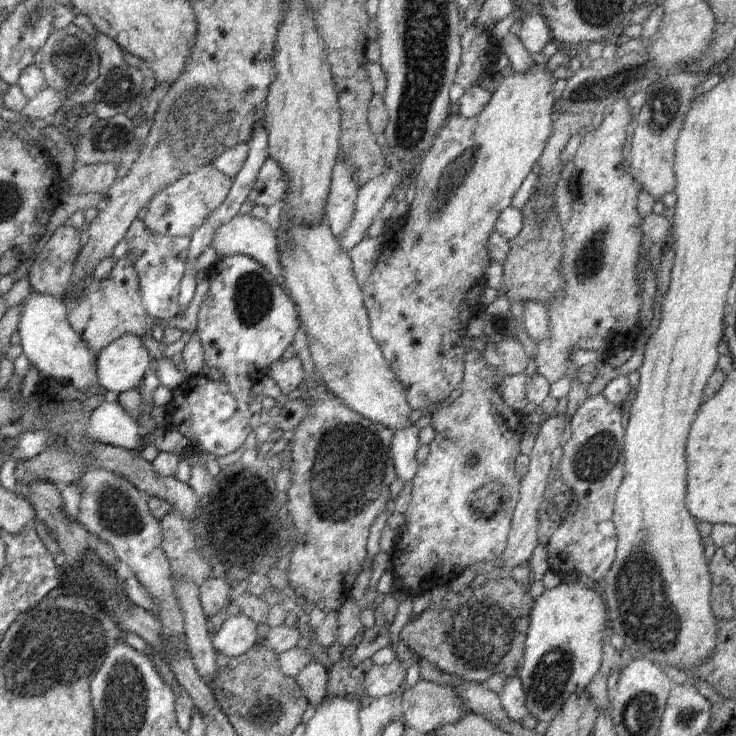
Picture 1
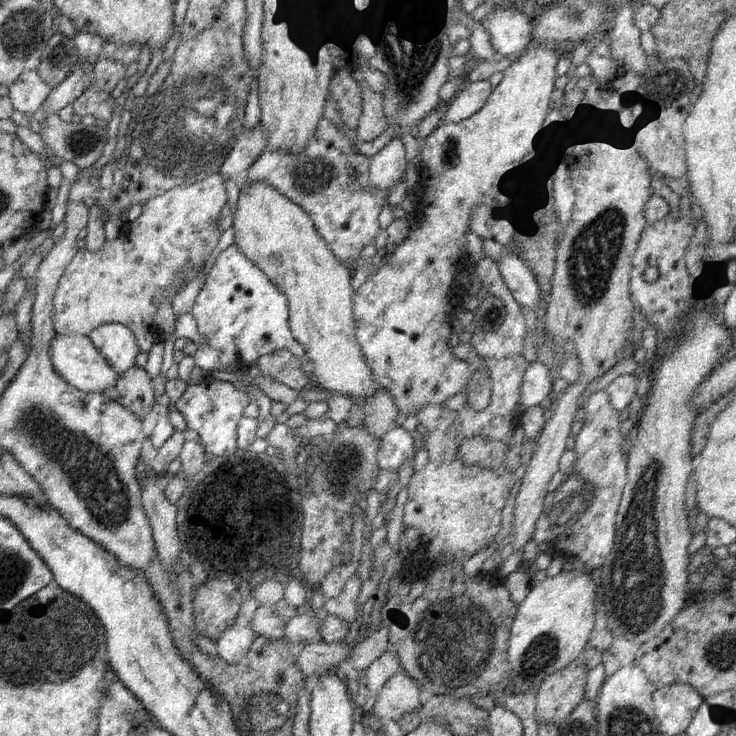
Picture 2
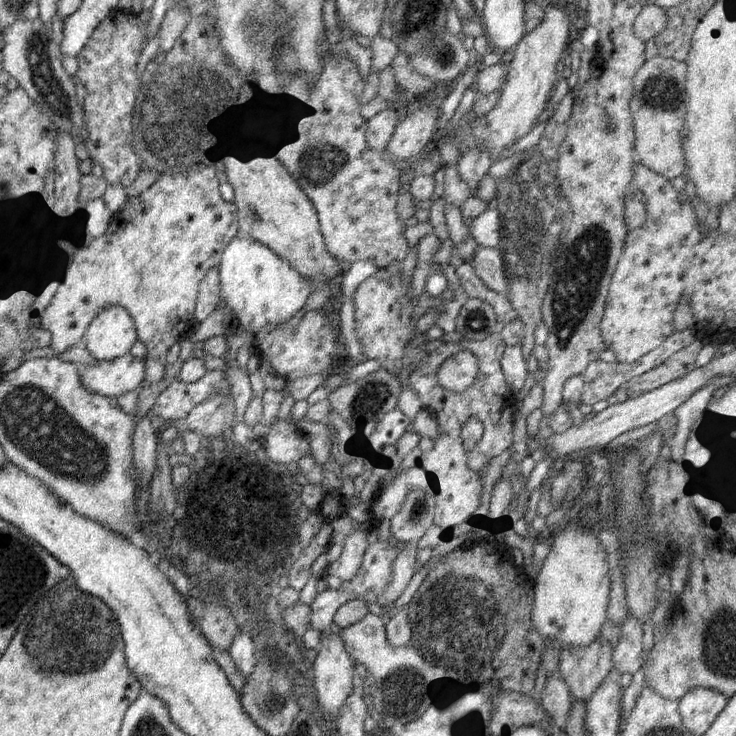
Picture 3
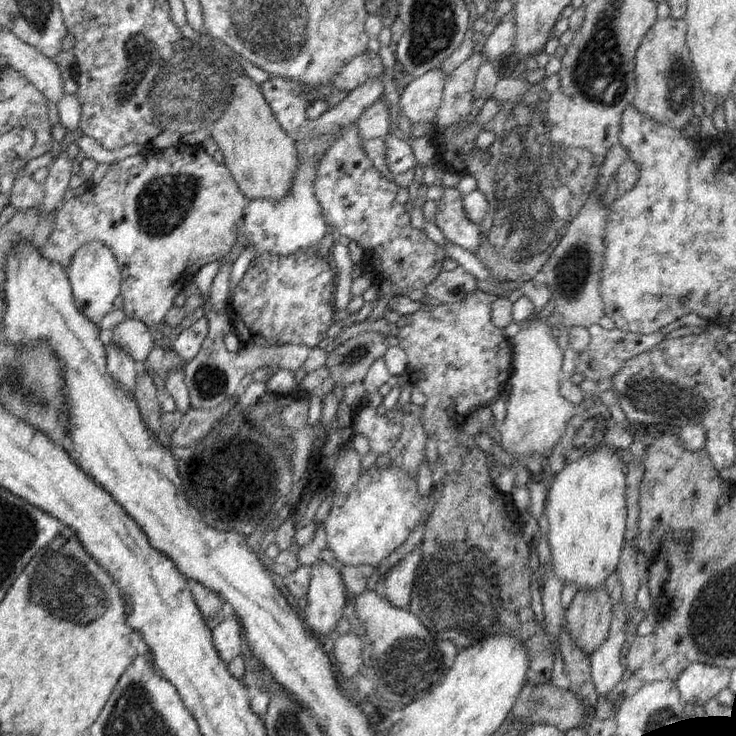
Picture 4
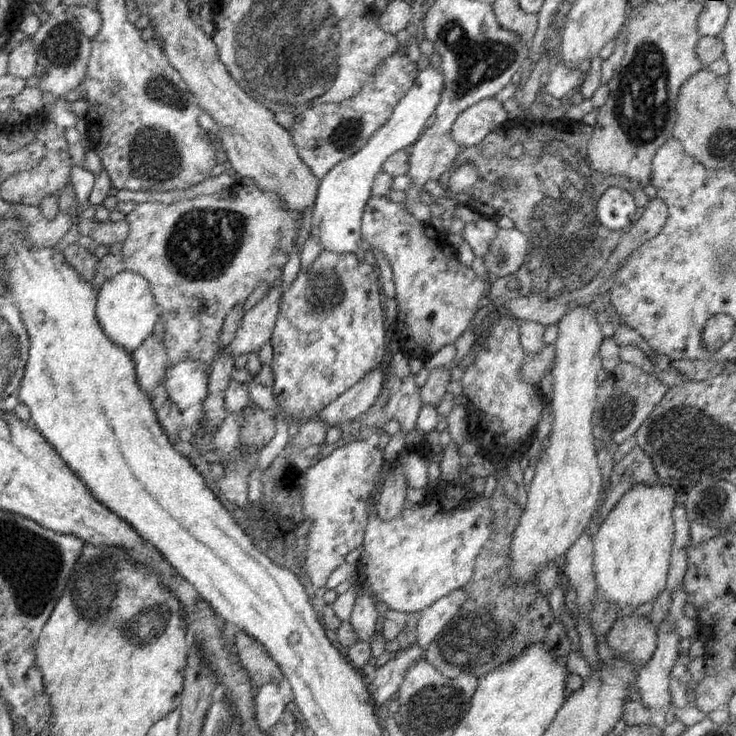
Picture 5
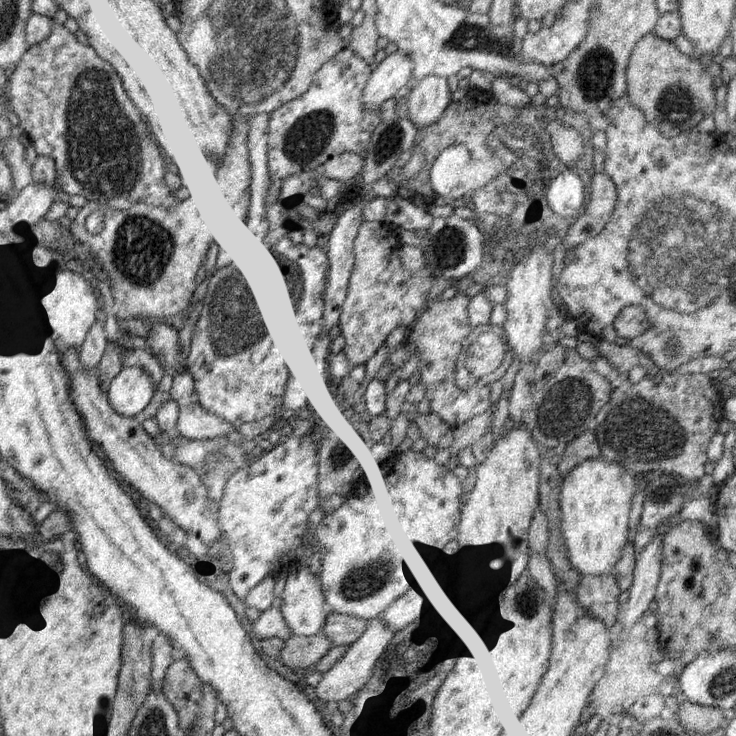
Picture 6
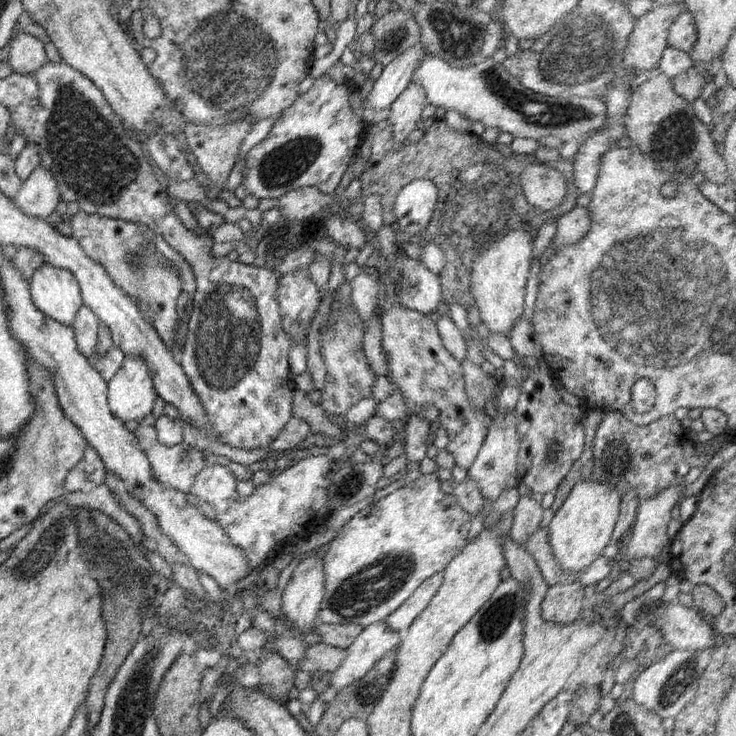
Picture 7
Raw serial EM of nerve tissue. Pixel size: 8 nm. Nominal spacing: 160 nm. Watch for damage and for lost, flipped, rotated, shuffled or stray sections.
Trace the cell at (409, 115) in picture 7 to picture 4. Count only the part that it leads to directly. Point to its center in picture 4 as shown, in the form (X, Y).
(421, 99)

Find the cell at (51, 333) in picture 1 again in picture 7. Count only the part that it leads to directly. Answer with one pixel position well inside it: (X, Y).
(131, 392)

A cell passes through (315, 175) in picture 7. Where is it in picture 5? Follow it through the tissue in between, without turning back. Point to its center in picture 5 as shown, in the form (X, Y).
(329, 133)

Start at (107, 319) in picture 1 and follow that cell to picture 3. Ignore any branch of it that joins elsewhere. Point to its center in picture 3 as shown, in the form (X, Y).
(154, 258)

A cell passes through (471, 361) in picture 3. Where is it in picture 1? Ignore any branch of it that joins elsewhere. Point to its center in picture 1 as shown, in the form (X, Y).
(426, 287)

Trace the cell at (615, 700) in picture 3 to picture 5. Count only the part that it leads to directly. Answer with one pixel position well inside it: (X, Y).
(653, 684)

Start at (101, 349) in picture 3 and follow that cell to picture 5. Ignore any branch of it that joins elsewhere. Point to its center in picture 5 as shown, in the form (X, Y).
(126, 307)

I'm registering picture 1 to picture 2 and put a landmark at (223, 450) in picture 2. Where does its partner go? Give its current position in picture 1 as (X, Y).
(225, 455)

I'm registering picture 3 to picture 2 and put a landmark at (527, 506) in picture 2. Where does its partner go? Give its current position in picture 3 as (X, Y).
(525, 488)

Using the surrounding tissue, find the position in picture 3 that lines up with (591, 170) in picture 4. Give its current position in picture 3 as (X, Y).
(589, 204)

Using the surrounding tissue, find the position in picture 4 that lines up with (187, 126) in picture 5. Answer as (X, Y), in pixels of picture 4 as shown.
(158, 79)

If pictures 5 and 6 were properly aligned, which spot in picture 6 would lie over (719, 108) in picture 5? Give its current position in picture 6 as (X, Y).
(669, 86)

